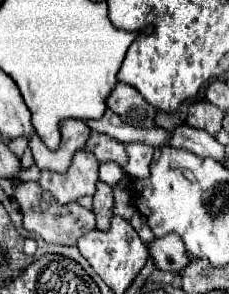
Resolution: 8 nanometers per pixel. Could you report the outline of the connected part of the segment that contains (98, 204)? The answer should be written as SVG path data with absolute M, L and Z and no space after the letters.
M99 181L93 195L93 213L97 215L97 229L109 231L109 219L113 217L113 187Z

